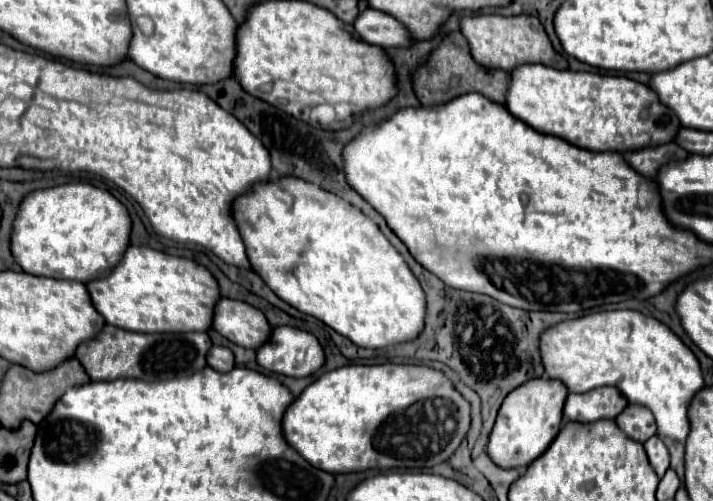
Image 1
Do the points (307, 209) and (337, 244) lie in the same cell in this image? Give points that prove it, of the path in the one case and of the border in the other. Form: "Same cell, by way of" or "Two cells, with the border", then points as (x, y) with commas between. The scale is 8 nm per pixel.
Same cell, by way of (333, 225)

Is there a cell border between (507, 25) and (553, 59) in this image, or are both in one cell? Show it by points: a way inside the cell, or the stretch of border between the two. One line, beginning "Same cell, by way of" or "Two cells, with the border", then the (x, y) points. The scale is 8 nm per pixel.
Same cell, by way of (546, 46)

